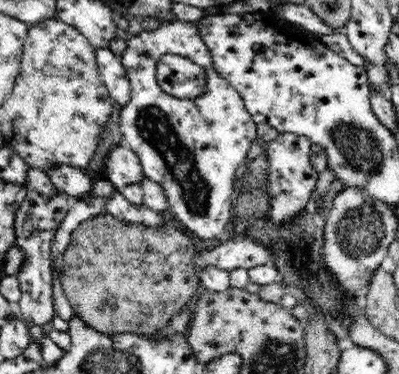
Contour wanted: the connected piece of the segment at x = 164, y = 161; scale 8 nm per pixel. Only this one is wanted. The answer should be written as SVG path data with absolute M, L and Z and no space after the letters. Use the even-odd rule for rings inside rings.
M171 20L163 22L153 30L143 30L136 36L131 35L121 56L121 64L131 84L131 99L120 111L120 132L125 145L140 160L145 177L161 184L165 192L166 203L175 218L189 231L203 239L213 239L225 231L232 215L234 181L237 167L246 161L251 141L257 138L257 126L245 107L239 92L214 71L210 63L209 48L198 35L195 23ZM165 54L182 55L206 71L206 90L201 97L189 99L178 98L165 93L159 86L156 65Z

